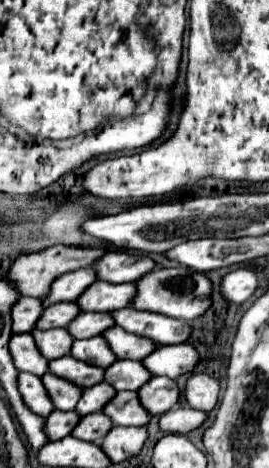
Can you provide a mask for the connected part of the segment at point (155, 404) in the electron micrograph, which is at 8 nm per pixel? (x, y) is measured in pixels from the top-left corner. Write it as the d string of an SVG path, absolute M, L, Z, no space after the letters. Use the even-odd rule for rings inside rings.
M155 376L155 380L147 384L147 388L139 390L139 398L143 400L143 406L149 408L153 416L159 416L171 410L179 402L181 388L177 386L175 380L167 376Z

